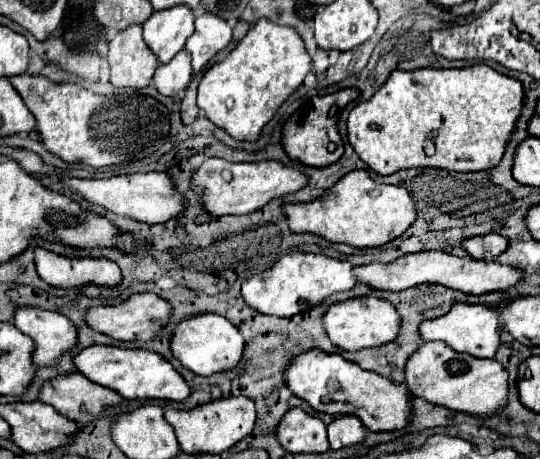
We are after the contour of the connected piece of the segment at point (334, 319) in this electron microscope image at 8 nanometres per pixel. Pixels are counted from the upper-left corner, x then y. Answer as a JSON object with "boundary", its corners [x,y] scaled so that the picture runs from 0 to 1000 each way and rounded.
{"boundary":[[[656,647],[630,660],[619,660],[607,669],[607,678],[596,686],[600,717],[611,734],[611,743],[637,760],[637,765],[667,765],[674,756],[704,756],[707,747],[719,747],[737,725],[737,682],[722,660],[700,647]]]}

